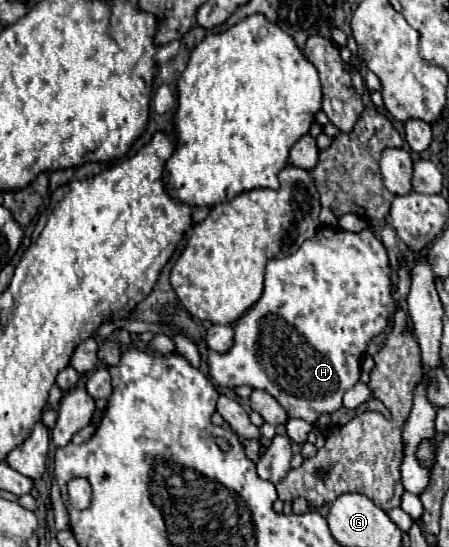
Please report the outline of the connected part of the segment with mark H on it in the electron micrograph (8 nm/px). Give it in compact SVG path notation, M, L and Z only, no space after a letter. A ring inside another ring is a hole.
M320 225L314 237L306 239L294 255L268 261L264 293L234 323L234 345L226 353L206 353L210 377L228 389L248 385L268 391L290 417L316 423L322 413L340 409L342 395L360 381L360 361L370 341L386 329L388 315L398 309L392 291L392 267L386 247L370 229L352 233Z

